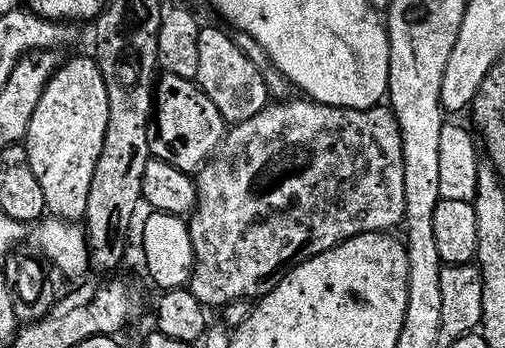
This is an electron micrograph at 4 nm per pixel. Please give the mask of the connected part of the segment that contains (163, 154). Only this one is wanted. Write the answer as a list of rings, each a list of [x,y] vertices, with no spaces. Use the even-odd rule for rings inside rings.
[[[170,74],[164,77],[157,84],[157,124],[142,131],[143,135],[148,135],[148,147],[152,157],[163,161],[181,158],[181,148],[187,148],[187,144],[191,146],[191,142],[205,142],[201,144],[205,150],[205,162],[210,161],[216,155],[219,143],[226,136],[228,139],[228,121],[224,119],[221,110],[213,106],[213,102],[198,83]]]

